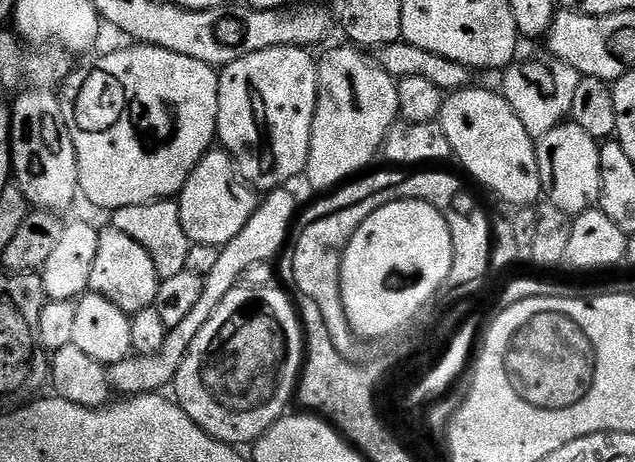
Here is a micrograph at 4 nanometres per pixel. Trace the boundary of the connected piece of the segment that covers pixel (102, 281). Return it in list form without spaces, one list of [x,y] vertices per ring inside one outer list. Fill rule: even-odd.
[[[112,225],[103,226],[99,230],[100,249],[96,257],[96,265],[92,265],[90,291],[95,295],[108,297],[112,305],[116,305],[127,315],[134,316],[145,307],[153,307],[158,302],[158,290],[162,280],[158,277],[158,270],[148,255],[148,249],[140,245],[140,241],[132,241],[128,233],[120,233]]]

